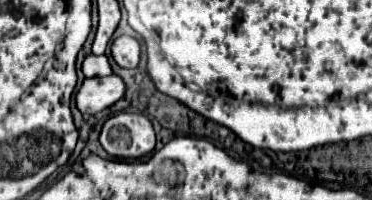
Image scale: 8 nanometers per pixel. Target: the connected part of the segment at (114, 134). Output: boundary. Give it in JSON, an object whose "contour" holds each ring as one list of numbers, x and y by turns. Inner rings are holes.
{"contour":[[118,113,104,123,100,143,112,157,140,159,154,151,156,135,146,115]]}

